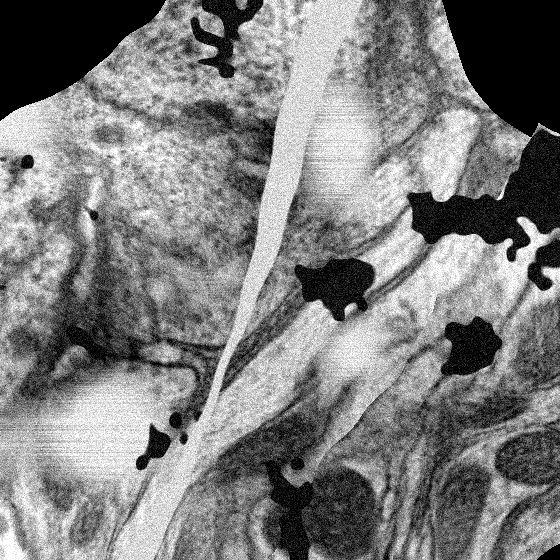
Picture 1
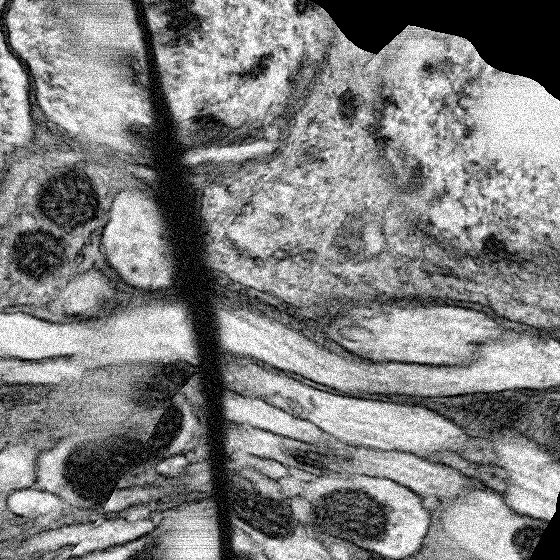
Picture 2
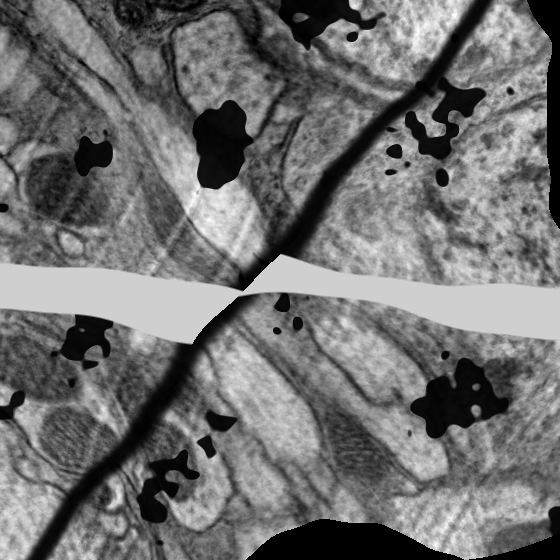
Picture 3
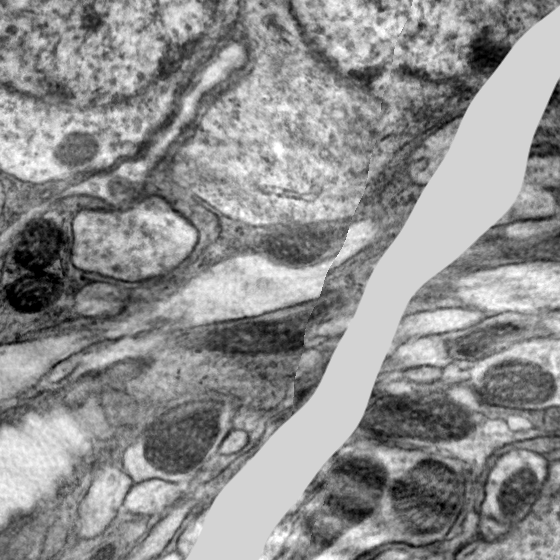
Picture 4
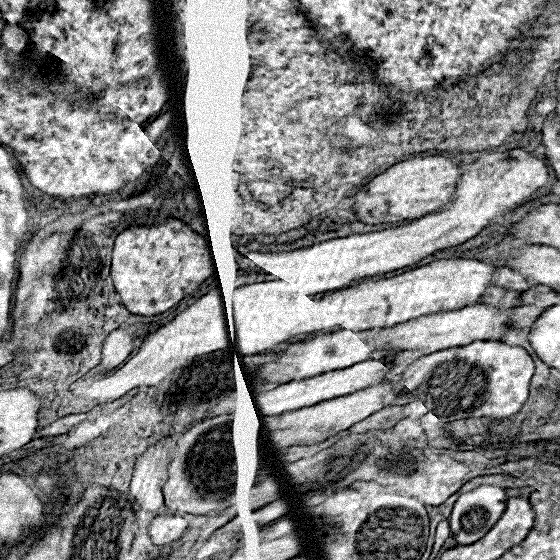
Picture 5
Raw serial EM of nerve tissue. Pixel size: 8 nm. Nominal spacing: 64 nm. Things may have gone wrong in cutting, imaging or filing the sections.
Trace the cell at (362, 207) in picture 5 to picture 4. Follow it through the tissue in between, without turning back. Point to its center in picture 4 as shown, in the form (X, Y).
(529, 192)

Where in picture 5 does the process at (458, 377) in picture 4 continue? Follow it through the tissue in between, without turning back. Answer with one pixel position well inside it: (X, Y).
(409, 429)

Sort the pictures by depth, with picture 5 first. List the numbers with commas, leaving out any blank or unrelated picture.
5, 1, 2, 3, 4

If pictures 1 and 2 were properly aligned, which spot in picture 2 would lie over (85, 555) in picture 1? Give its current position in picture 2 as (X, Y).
(1, 271)

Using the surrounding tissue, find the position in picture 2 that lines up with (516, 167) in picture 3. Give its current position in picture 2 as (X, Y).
(434, 106)

